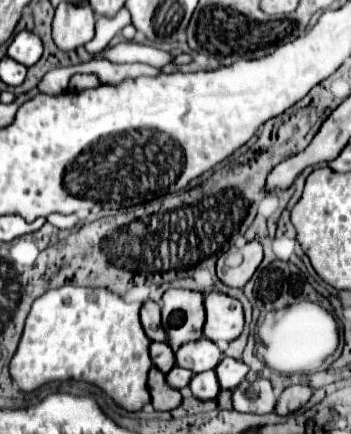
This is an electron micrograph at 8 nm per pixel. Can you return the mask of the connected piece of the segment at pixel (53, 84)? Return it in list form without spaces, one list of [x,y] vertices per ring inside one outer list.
[[[57,67],[53,71],[49,71],[41,83],[39,83],[39,91],[41,93],[55,93],[55,95],[61,95],[67,91],[67,83],[71,79],[71,75],[79,73],[79,67]]]

